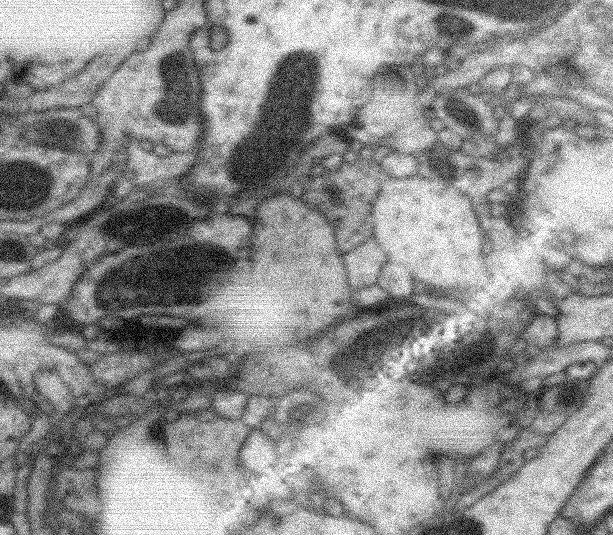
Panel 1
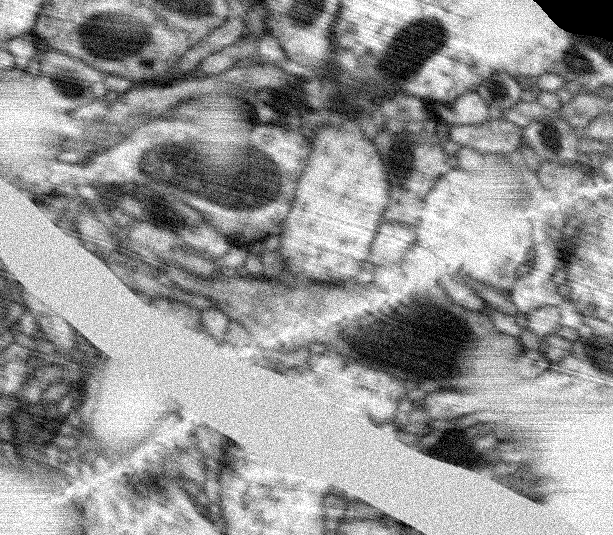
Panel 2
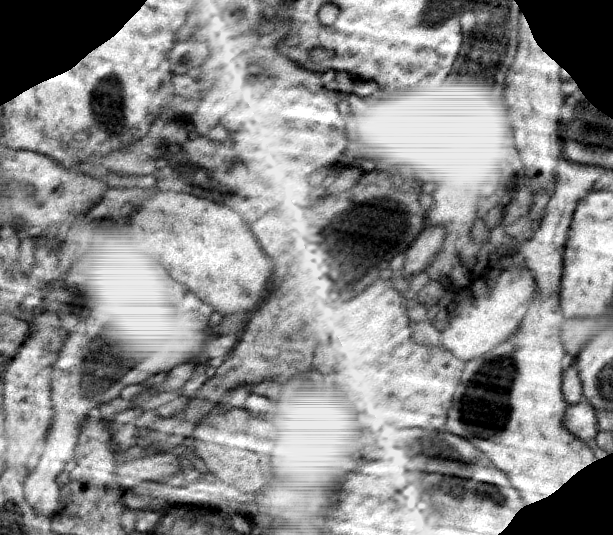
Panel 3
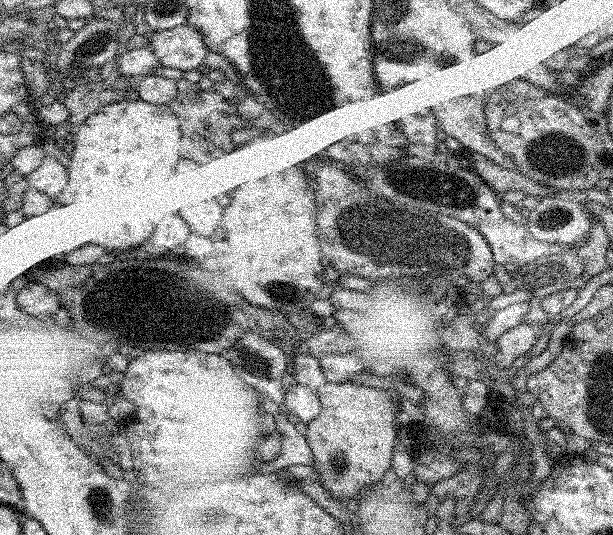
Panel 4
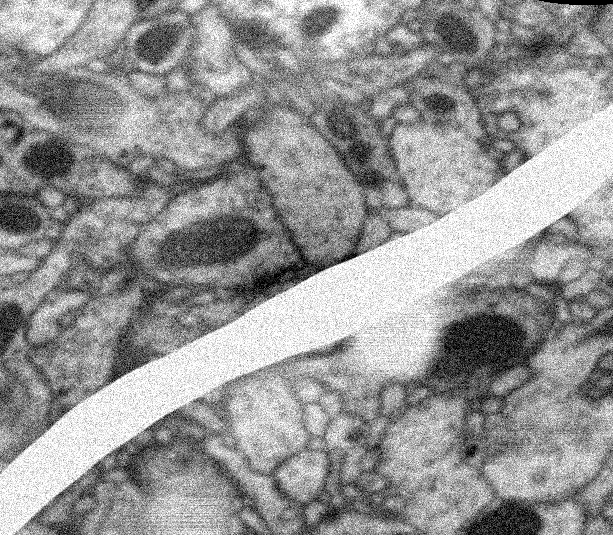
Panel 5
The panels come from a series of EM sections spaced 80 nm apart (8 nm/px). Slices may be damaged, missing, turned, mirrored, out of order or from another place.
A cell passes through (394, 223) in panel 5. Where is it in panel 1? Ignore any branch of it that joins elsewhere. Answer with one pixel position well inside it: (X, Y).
(397, 282)

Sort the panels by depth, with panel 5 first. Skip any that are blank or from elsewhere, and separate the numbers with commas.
5, 3, 2, 1, 4

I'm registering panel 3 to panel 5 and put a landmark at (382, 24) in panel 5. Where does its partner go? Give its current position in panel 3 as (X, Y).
(158, 59)

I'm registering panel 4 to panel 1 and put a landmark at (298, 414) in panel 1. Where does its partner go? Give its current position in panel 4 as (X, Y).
(265, 368)

